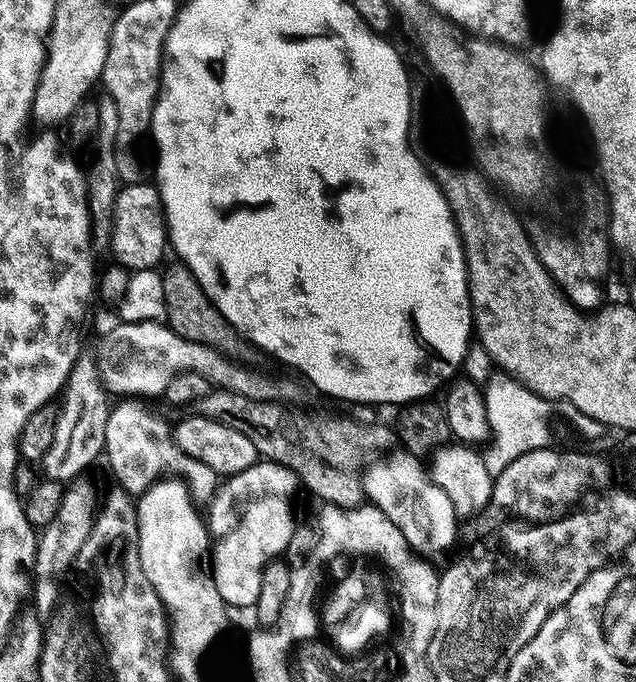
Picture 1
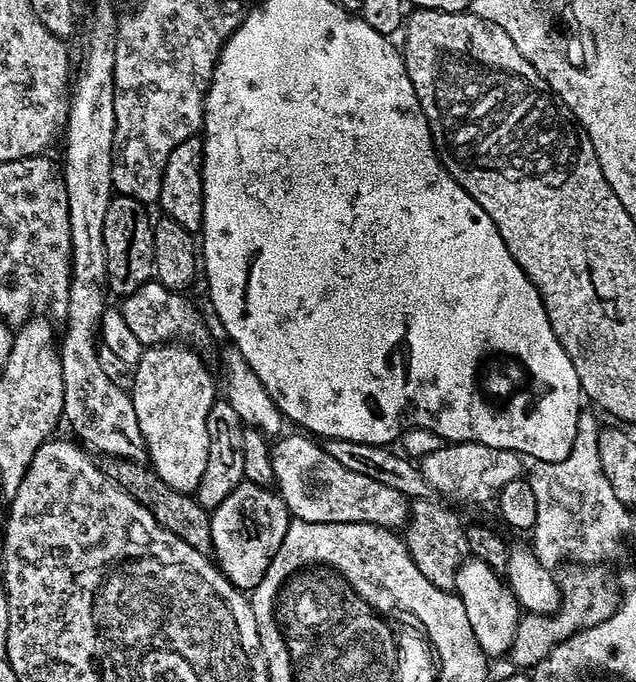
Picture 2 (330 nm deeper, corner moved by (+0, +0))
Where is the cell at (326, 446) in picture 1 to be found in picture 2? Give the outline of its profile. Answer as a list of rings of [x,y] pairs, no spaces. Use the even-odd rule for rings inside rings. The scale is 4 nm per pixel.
[[[435,499],[412,500],[407,523],[402,528],[402,541],[408,548],[410,558],[443,592],[451,592],[456,587],[456,575],[461,564],[469,555],[468,540],[464,536],[465,525],[443,503]]]

